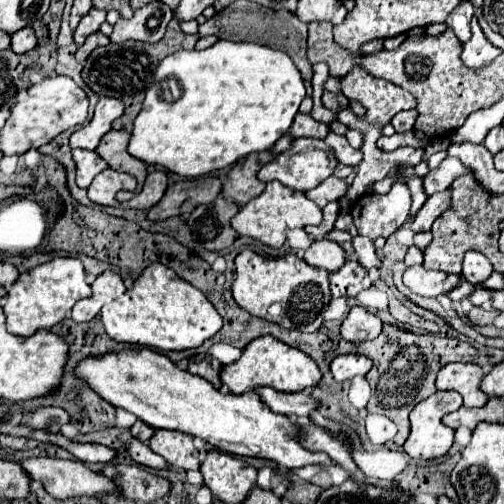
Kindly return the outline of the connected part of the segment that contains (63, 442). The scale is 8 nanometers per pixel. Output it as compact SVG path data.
M61 433L57 435L49 435L49 441L53 445L59 445L63 449L67 449L69 453L73 453L79 461L85 461L85 463L107 463L111 459L117 457L117 451L115 449L109 449L105 445L99 445L99 443L79 443L79 441L71 441L67 437L63 437Z

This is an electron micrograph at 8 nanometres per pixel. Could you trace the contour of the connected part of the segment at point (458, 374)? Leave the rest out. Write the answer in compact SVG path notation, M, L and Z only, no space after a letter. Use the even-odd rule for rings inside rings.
M449 363L437 375L439 391L457 391L463 395L465 407L483 407L487 403L487 395L481 391L483 369L473 363Z

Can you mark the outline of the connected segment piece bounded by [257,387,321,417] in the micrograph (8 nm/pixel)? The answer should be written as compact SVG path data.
M261 387L261 389L257 389L257 393L269 407L273 407L273 411L281 411L289 417L301 417L301 415L309 417L313 409L321 407L321 403L317 399L313 399L311 395L305 395L305 393L281 395L281 391L273 391L269 387Z

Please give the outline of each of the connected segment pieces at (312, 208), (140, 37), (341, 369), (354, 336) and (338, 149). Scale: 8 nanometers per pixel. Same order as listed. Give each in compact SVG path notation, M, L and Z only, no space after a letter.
M271 181L265 185L265 191L259 197L251 199L247 205L239 209L239 213L231 219L231 227L237 231L237 235L245 235L255 241L261 241L267 247L279 249L285 243L289 229L319 225L321 217L323 217L321 209L313 201L309 201L305 193L293 191L285 185L279 185L277 181Z
M149 3L143 9L137 9L131 19L119 19L113 25L111 43L125 43L125 41L141 41L141 43L157 43L167 23L173 19L173 11L163 3Z
M351 353L351 355L339 355L331 361L331 373L335 377L335 381L347 381L347 379L353 379L357 375L367 375L369 369L371 369L371 359L365 357L365 355L357 355L357 353Z
M353 307L347 319L341 323L341 337L351 343L375 339L381 333L381 319L369 313L365 307Z
M329 131L329 135L327 135L325 143L333 149L333 153L335 153L337 161L339 161L339 163L343 163L343 165L357 167L357 165L359 165L359 161L363 159L363 153L361 153L361 151L357 151L357 149L353 149L353 147L347 143L347 139L345 139L343 135L335 135L333 131Z

